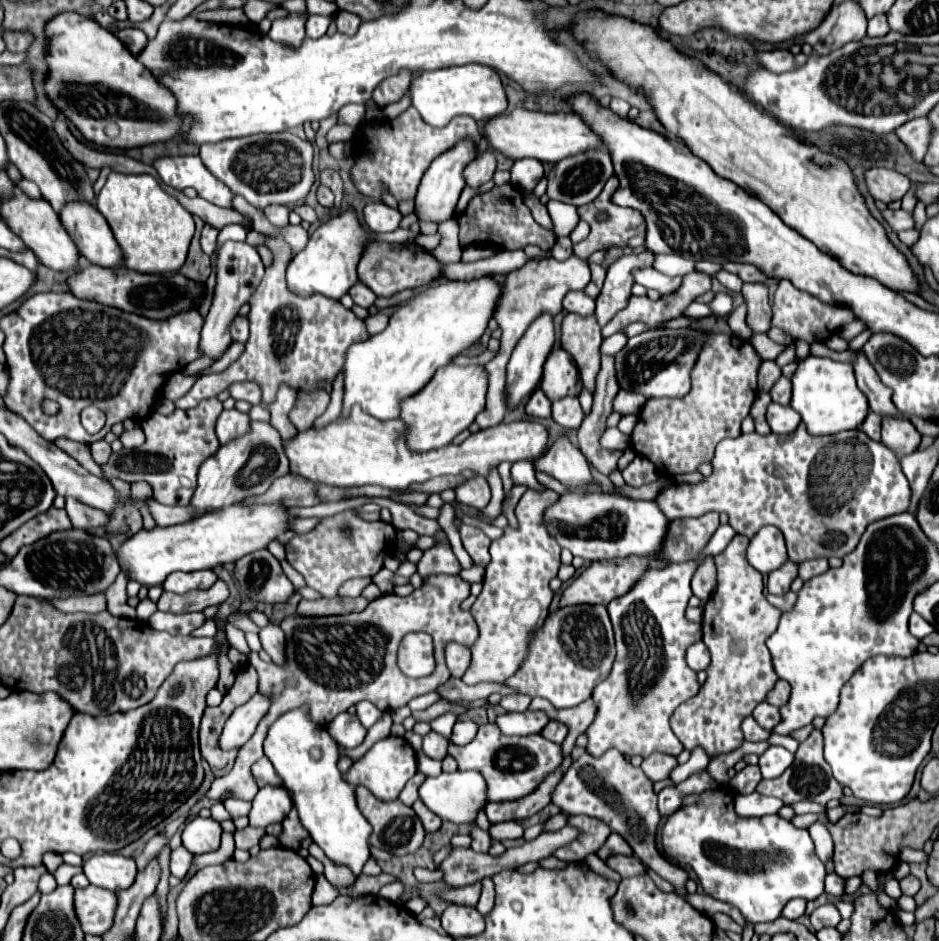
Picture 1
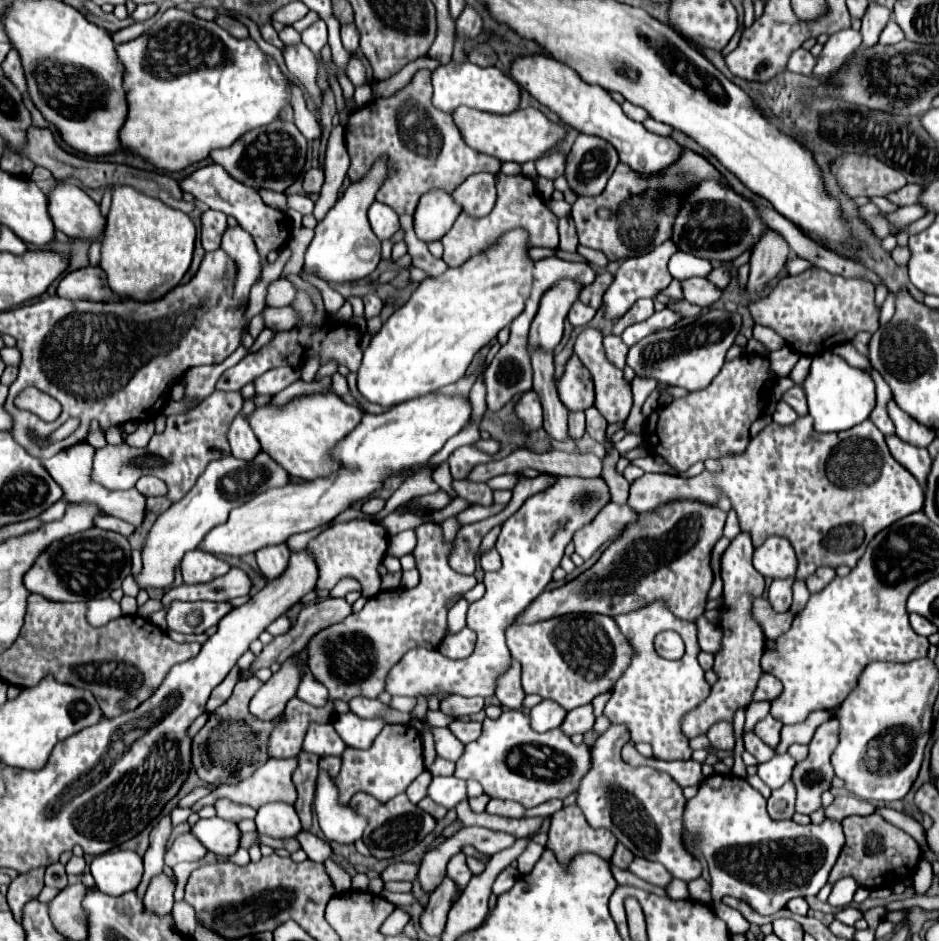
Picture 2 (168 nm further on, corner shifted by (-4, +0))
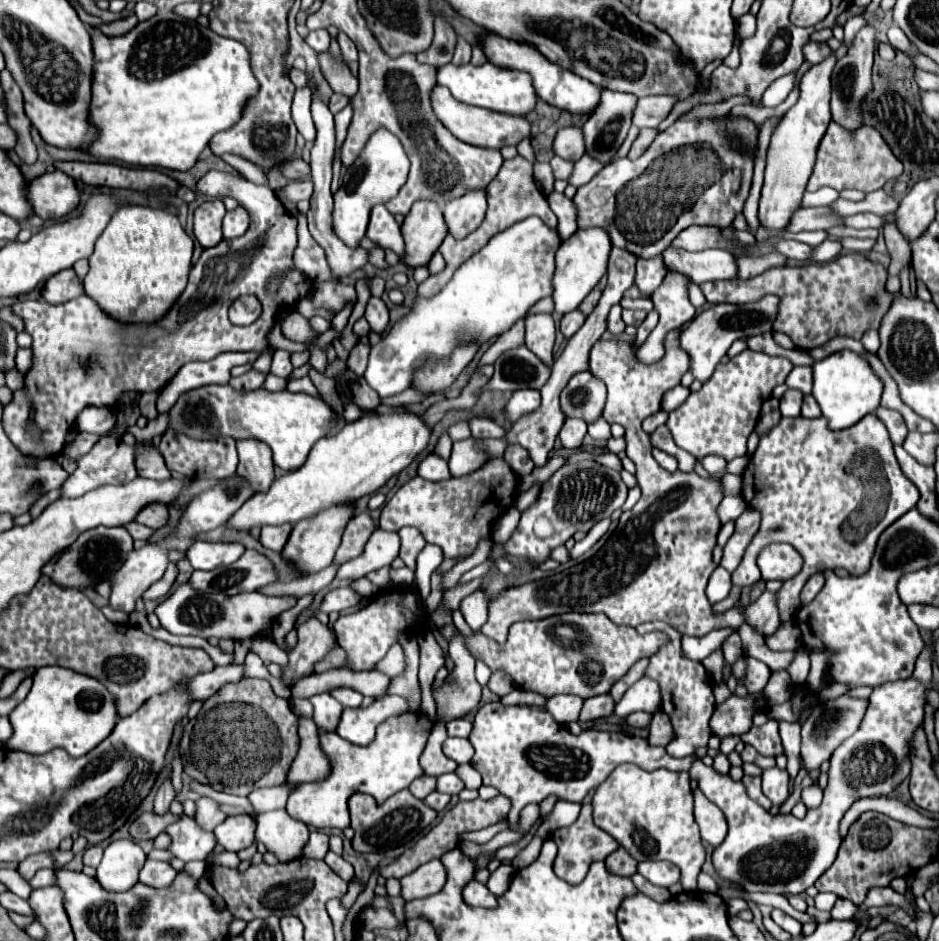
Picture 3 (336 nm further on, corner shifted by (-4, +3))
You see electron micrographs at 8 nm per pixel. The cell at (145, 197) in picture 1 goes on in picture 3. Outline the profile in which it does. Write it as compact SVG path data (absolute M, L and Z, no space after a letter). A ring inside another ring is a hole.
M121 205L113 213L105 231L99 235L95 253L89 257L89 273L83 279L85 293L119 321L151 323L157 317L163 317L165 309L169 309L169 305L173 305L173 301L183 293L191 269L191 255L193 239L185 233L177 215L147 205Z

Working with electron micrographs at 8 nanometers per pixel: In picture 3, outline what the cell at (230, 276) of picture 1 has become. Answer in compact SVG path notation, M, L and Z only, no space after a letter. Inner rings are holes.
M237 207L235 211L229 211L223 219L223 239L235 239L241 237L249 227L249 215L245 213L245 209Z

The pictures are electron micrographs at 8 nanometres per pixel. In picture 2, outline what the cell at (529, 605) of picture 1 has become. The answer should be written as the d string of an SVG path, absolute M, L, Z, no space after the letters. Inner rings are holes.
M561 476L547 490L527 498L523 506L505 520L497 538L497 552L503 560L503 568L497 572L485 572L485 596L473 602L467 610L467 624L477 632L477 644L469 658L449 660L441 658L439 650L413 648L399 660L387 676L387 692L391 696L417 696L417 694L461 694L461 696L493 696L495 678L509 666L509 648L505 644L505 630L511 622L545 590L551 582L553 570L563 558L565 546L573 534L589 524L597 512L611 502L607 482L597 478Z

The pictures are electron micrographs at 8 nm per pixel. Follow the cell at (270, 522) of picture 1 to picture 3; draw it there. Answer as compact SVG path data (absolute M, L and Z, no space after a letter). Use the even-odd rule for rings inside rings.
M399 411L385 415L365 415L333 435L317 441L309 453L309 461L293 473L287 473L271 483L267 491L255 493L227 521L233 531L253 531L265 525L283 525L311 519L335 505L353 505L365 495L379 491L393 475L401 473L411 461L421 455L431 437L433 425L423 419L423 413Z

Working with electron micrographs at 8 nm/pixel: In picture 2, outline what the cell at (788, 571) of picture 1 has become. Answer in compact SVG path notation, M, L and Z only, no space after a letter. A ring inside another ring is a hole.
M785 578L785 580L773 580L769 586L767 598L769 604L775 612L787 612L791 606L791 584L795 578Z

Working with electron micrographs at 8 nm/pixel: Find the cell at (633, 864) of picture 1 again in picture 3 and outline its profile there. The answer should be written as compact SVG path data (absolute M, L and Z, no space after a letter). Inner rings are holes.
M643 861L637 865L637 873L641 873L647 881L651 881L653 885L659 887L669 887L673 883L679 881L679 873L675 865L669 865L665 861L657 863L657 861Z

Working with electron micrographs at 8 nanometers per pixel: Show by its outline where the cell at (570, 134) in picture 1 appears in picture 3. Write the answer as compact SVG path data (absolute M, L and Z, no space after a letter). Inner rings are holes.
M435 87L433 89L433 109L437 117L443 121L443 125L461 141L483 147L483 149L497 149L501 151L503 147L517 145L523 139L531 137L531 121L525 115L509 115L509 113L497 113L489 111L483 107L471 107L465 103L459 103L445 87Z

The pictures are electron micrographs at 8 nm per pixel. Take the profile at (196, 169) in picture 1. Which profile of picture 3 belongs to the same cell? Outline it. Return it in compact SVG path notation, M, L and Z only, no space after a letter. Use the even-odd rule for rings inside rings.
M209 171L203 175L197 183L197 193L213 197L213 199L225 199L233 197L239 201L241 207L249 213L249 239L233 239L229 241L229 255L231 257L213 257L213 249L203 249L199 261L193 265L189 273L189 283L185 291L177 297L177 301L171 305L171 309L163 315L163 319L155 323L121 323L107 315L97 301L93 301L87 295L81 295L77 299L71 299L61 305L51 305L45 299L37 301L17 301L11 305L11 311L23 319L25 331L33 337L31 351L33 351L33 365L25 373L25 385L23 389L13 391L13 399L9 405L3 407L3 429L7 437L21 449L21 453L31 457L55 457L65 447L65 437L69 429L73 427L77 415L89 407L115 407L117 401L121 401L123 395L135 391L135 393L149 393L149 391L161 391L169 379L189 361L211 361L221 353L229 351L261 351L267 347L267 331L273 325L275 313L279 307L293 307L293 303L311 289L309 277L295 271L291 273L291 257L293 249L297 247L297 219L291 217L291 213L283 207L281 201L277 201L277 195L269 187L253 185L245 181L243 177L223 173L223 171ZM273 277L279 279L277 291L269 291L269 281ZM239 295L255 295L261 305L263 313L257 321L253 321L247 327L233 325L229 321L229 307ZM29 415L33 415L37 427L45 431L41 439L29 439L25 437L25 425Z

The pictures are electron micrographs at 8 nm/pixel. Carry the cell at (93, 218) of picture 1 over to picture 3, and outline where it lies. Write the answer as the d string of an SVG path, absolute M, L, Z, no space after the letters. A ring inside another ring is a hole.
M63 171L43 173L27 185L27 197L41 219L63 219L79 205L75 181Z

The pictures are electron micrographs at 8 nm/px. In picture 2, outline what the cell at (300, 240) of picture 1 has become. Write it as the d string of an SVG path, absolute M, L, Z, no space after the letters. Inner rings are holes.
M303 278L303 280L311 282L313 286L317 286L317 288L321 290L323 300L325 300L325 308L327 308L327 312L329 312L329 314L335 314L335 312L345 304L345 298L343 298L339 292L335 292L333 288L329 288L329 284L319 282L317 278Z

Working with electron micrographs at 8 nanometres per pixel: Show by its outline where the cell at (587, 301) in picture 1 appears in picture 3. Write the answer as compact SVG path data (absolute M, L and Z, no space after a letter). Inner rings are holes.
M575 309L571 313L565 313L563 319L561 319L561 333L569 339L583 325L583 321L585 321L585 315L579 309Z

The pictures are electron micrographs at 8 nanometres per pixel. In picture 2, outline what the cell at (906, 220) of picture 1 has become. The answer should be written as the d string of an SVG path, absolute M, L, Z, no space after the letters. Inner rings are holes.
M865 204L859 208L859 218L865 220L865 224L871 228L871 232L877 238L885 238L891 232L891 224L885 220L885 216L879 212L879 208L875 204Z

